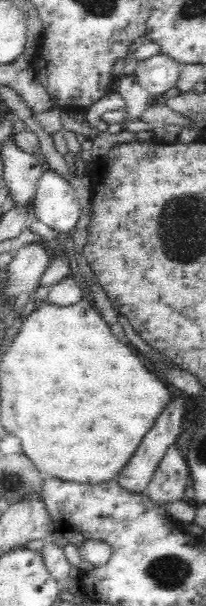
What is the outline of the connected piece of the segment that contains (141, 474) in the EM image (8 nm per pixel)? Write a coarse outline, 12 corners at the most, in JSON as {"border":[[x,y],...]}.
{"border":[[186,393],[168,403],[116,478],[146,493],[168,448],[181,436]]}

